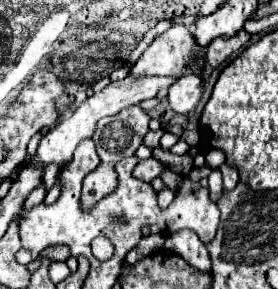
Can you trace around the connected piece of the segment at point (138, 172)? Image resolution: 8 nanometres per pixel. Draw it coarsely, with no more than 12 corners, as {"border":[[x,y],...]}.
{"border":[[151,156],[135,166],[133,176],[151,182],[165,164]]}

